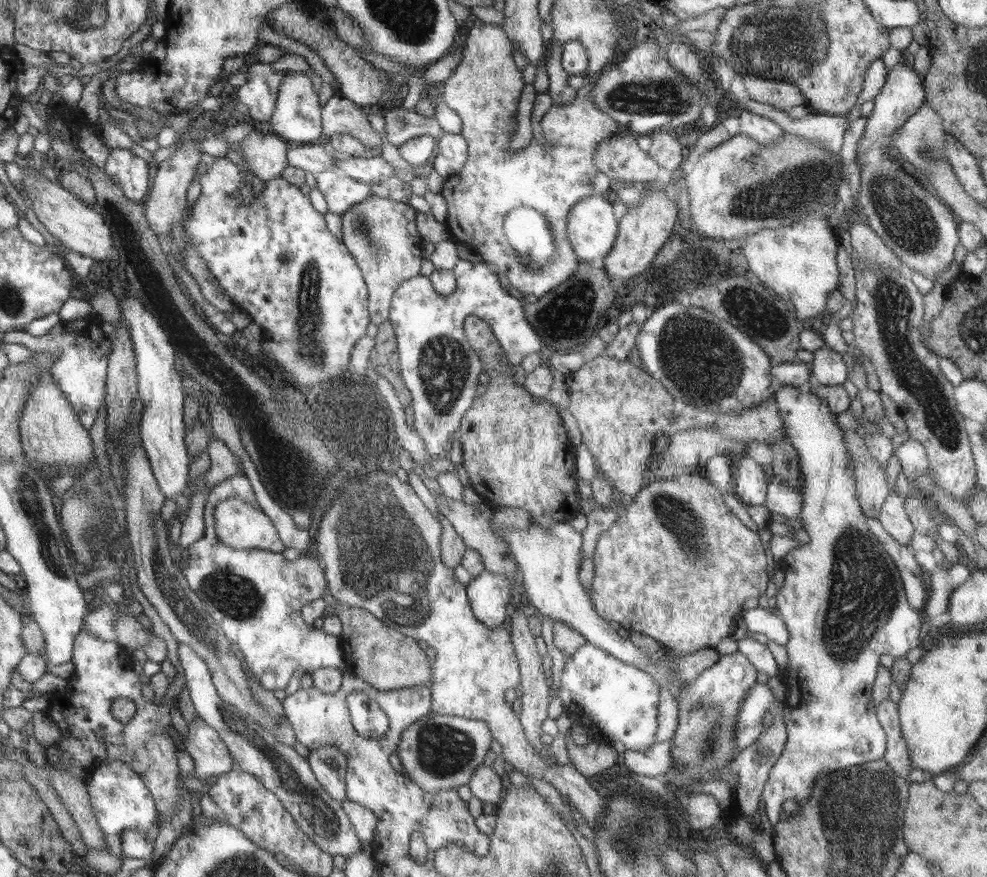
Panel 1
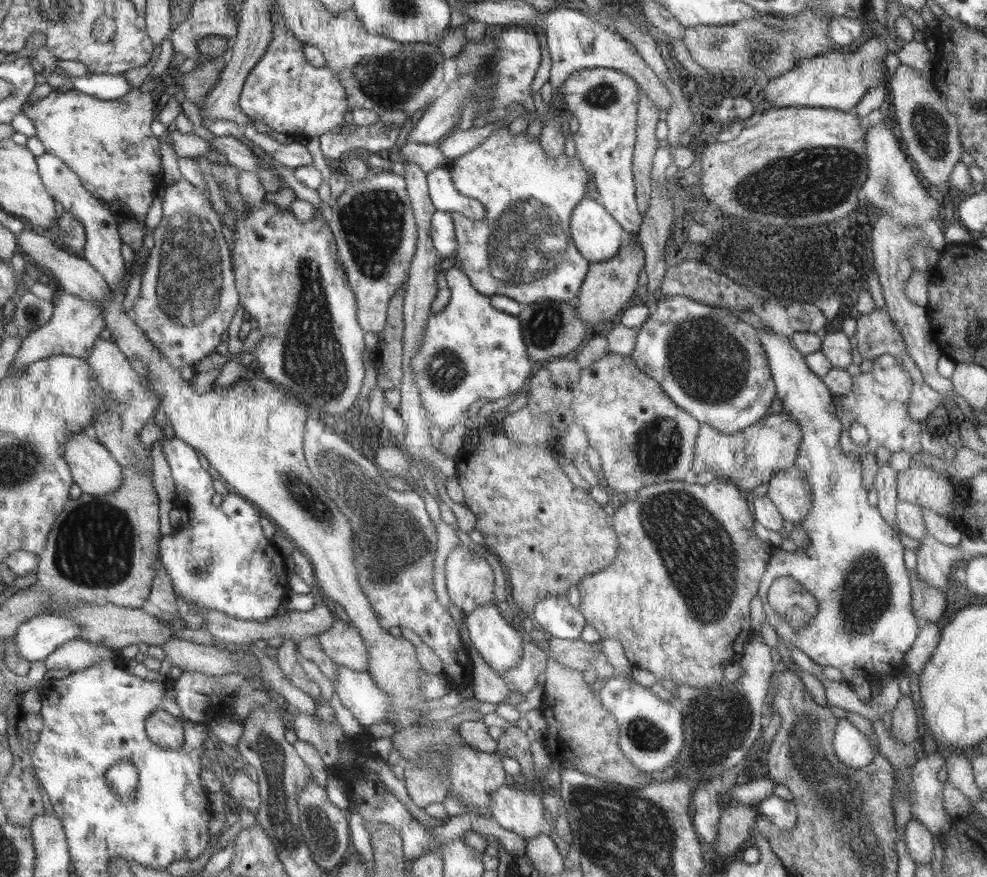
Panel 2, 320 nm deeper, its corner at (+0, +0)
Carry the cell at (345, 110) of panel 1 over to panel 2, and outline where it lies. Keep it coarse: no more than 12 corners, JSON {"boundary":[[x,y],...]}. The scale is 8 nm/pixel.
{"boundary":[[402,140],[394,157],[430,172],[450,159],[438,144]]}

